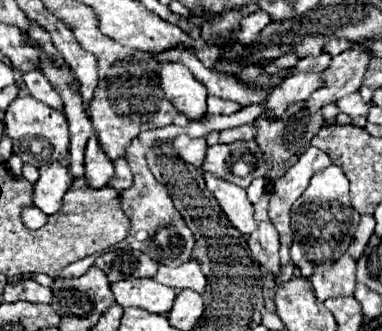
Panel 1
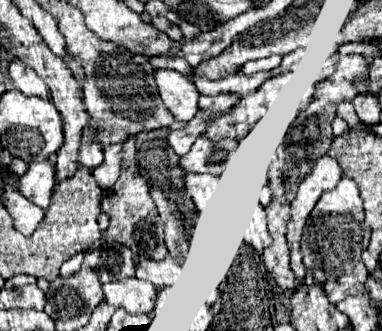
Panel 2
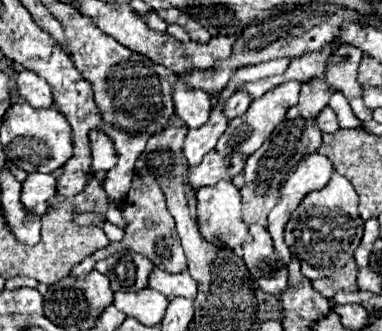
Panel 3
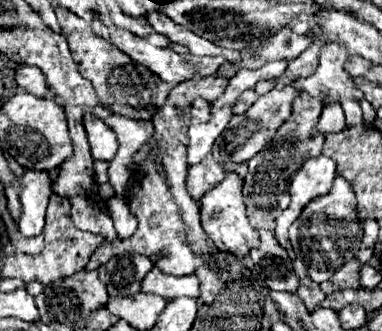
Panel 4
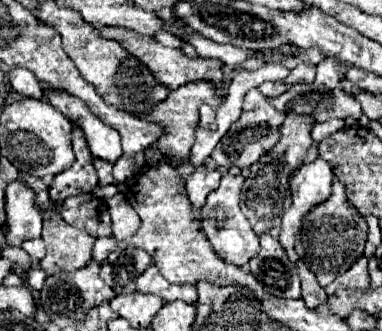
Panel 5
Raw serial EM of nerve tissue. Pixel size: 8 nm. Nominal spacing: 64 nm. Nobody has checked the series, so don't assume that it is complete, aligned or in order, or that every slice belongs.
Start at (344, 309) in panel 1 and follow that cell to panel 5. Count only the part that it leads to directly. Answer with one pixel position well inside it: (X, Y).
(358, 321)

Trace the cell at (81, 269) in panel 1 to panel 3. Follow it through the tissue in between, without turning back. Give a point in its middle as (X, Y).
(152, 230)

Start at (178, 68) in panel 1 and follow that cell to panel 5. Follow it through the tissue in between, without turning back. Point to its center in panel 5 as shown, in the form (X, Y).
(208, 114)

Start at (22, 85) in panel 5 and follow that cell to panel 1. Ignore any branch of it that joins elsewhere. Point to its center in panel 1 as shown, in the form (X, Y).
(37, 86)

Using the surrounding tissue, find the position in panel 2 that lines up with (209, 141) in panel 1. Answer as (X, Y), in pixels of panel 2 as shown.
(194, 135)

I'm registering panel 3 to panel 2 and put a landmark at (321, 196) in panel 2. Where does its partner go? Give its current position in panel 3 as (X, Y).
(308, 188)

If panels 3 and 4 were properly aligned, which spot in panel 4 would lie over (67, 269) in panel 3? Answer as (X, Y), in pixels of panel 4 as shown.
(66, 271)

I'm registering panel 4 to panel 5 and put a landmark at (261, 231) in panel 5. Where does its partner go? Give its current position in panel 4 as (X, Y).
(260, 230)

